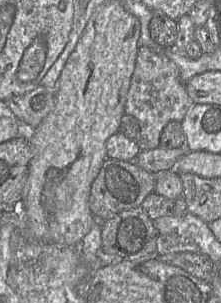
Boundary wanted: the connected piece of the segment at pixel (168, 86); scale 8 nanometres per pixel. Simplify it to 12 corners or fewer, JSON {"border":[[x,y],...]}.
{"border":[[139,47],[124,111],[141,151],[193,104],[176,64]]}

